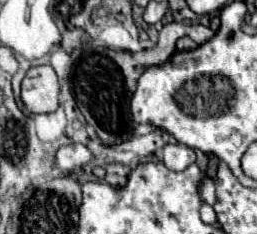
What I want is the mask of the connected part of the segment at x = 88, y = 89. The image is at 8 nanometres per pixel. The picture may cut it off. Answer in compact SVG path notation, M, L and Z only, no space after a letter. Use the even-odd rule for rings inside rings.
M171 22L171 24L163 26L159 40L153 48L147 48L147 50L141 50L135 54L117 52L111 48L85 48L81 52L81 56L75 60L71 80L73 80L73 94L77 100L77 106L79 106L81 114L85 116L85 120L95 128L97 136L105 144L119 144L119 142L131 138L133 126L131 126L129 102L131 102L131 96L135 92L137 78L143 74L145 68L163 62L175 50L175 42L183 34L193 38L197 44L203 44L215 36L215 32L207 26L185 26L183 28L183 24ZM117 74L123 80L117 80Z

